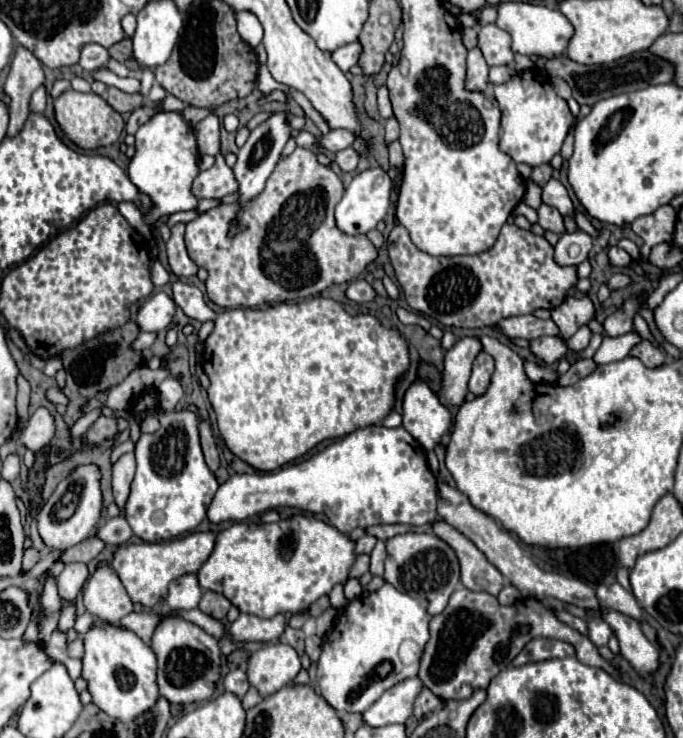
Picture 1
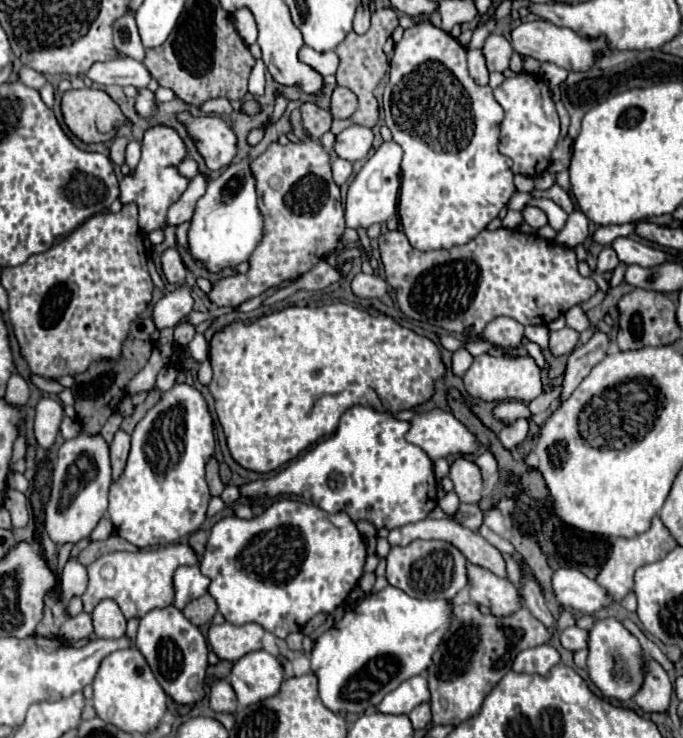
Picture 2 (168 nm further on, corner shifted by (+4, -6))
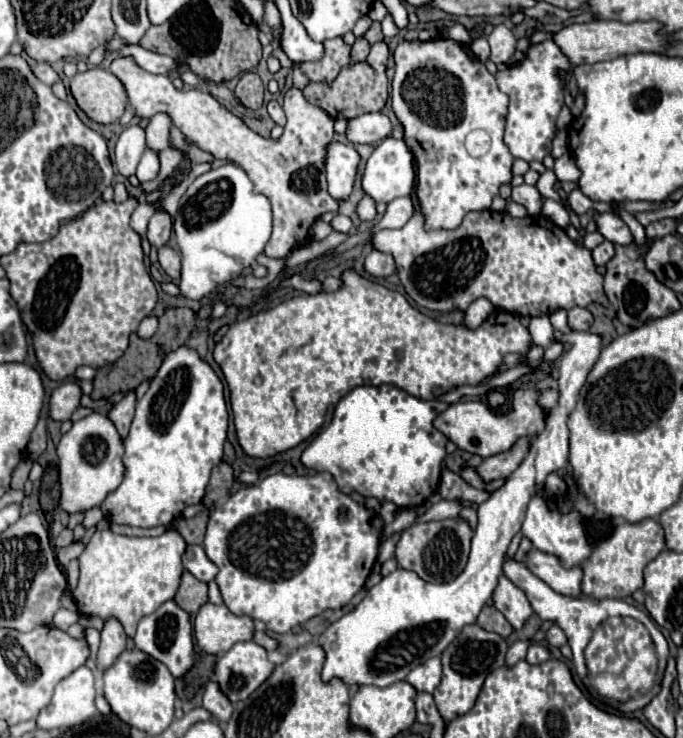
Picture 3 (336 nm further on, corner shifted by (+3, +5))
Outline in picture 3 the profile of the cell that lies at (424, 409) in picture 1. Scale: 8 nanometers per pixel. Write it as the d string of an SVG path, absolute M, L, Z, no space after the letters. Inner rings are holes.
M520 388L514 392L510 408L506 412L502 410L492 410L488 404L470 400L470 402L456 402L452 404L446 412L442 412L434 426L444 432L448 440L452 440L460 450L468 454L478 454L482 458L508 452L516 440L520 438L530 438L534 440L546 426L548 414L538 406L538 390L534 388Z

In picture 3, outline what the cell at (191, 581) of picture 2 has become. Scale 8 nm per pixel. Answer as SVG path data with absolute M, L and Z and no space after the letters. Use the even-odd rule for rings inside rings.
M190 544L190 546L186 548L186 552L184 552L182 562L184 562L184 568L186 568L188 572L192 572L192 574L194 574L198 580L202 580L202 582L214 580L214 576L216 576L216 572L218 572L218 566L206 556L206 552L204 552L202 546Z

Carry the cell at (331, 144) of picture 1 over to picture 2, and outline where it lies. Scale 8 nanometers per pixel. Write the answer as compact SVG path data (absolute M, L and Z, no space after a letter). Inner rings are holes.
M347 127L345 131L341 131L335 139L335 153L341 159L347 161L357 161L357 159L365 159L365 155L369 153L373 145L373 133L367 127Z

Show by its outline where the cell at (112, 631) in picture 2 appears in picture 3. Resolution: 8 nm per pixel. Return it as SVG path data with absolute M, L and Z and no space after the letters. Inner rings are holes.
M106 620L104 622L104 630L102 630L102 640L100 640L100 648L96 654L96 668L102 674L106 668L110 668L116 658L126 650L126 634L122 630L122 626L118 624L118 620Z

